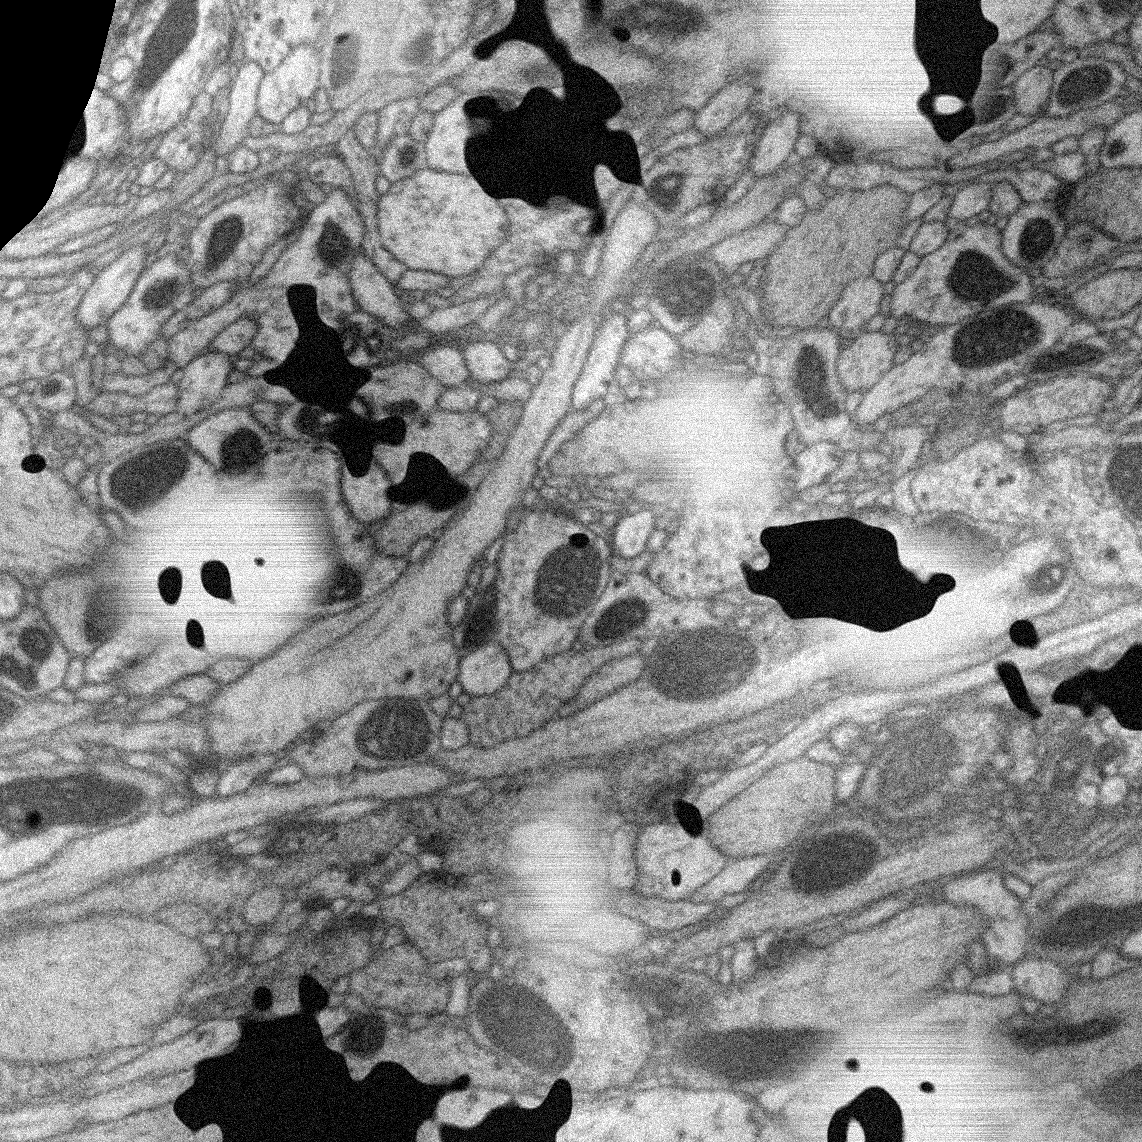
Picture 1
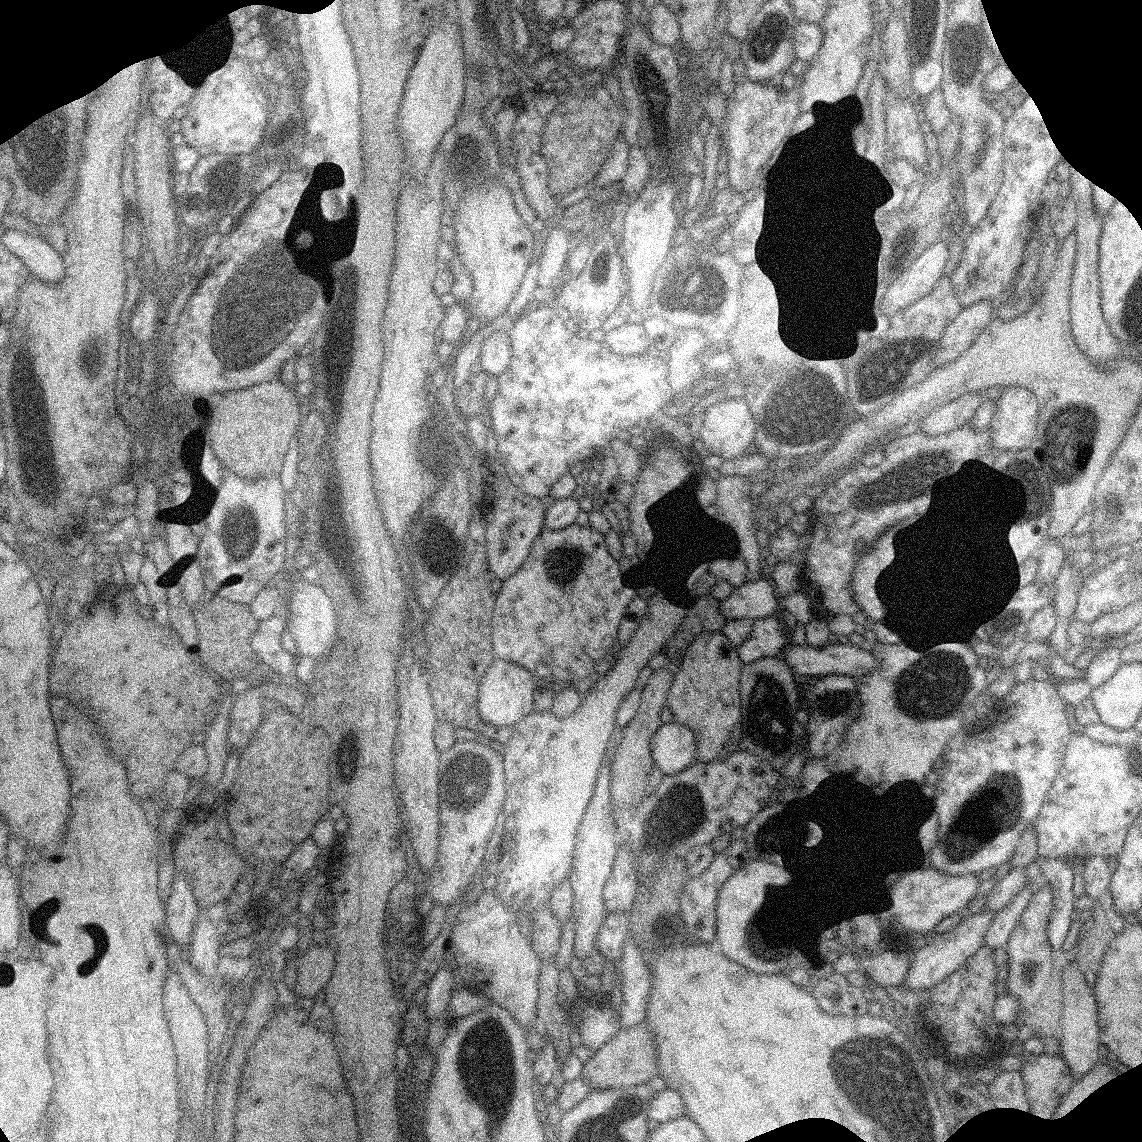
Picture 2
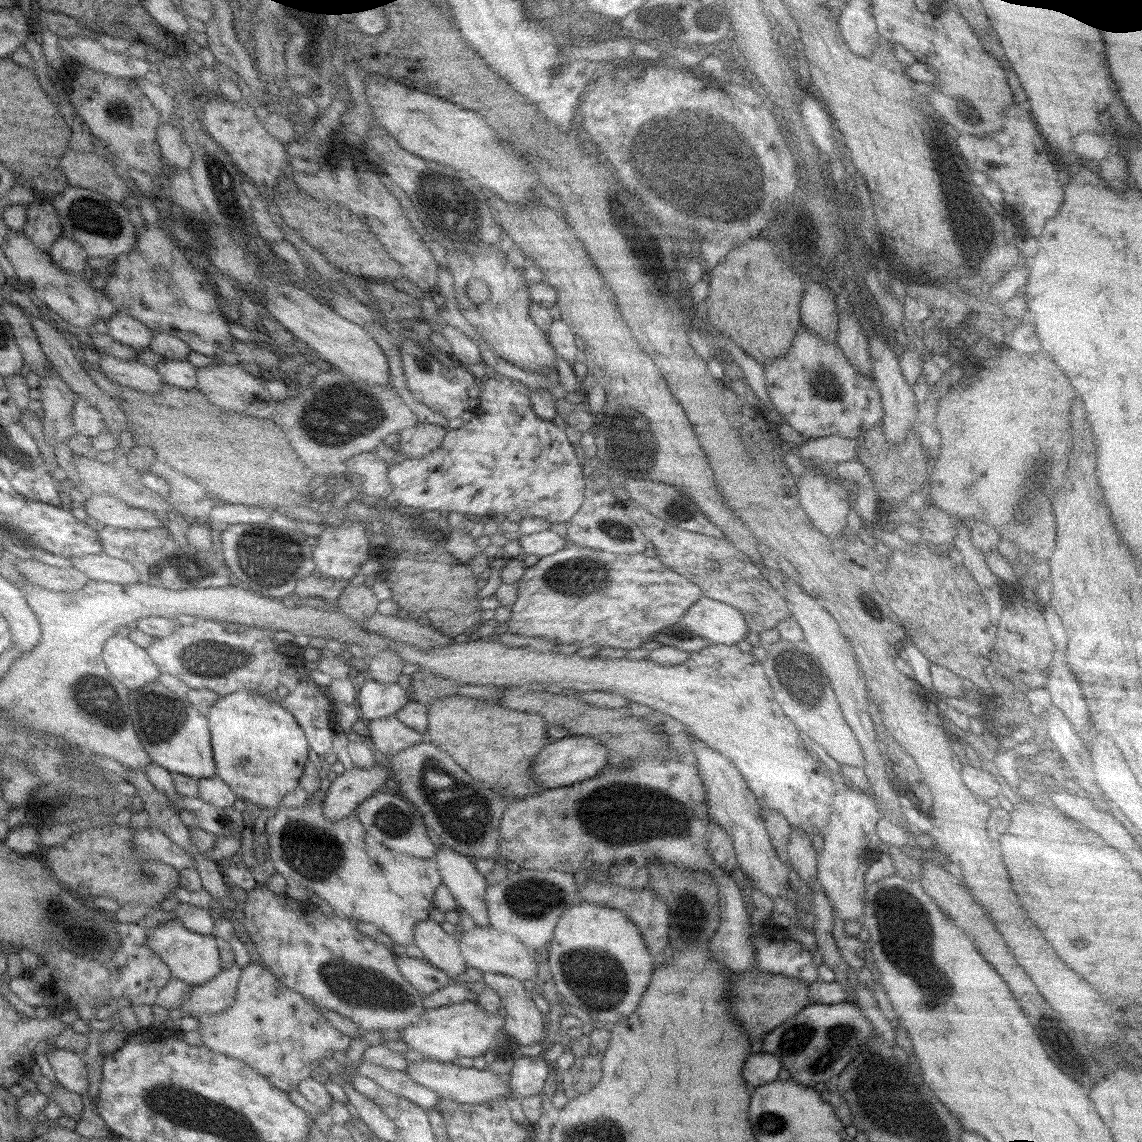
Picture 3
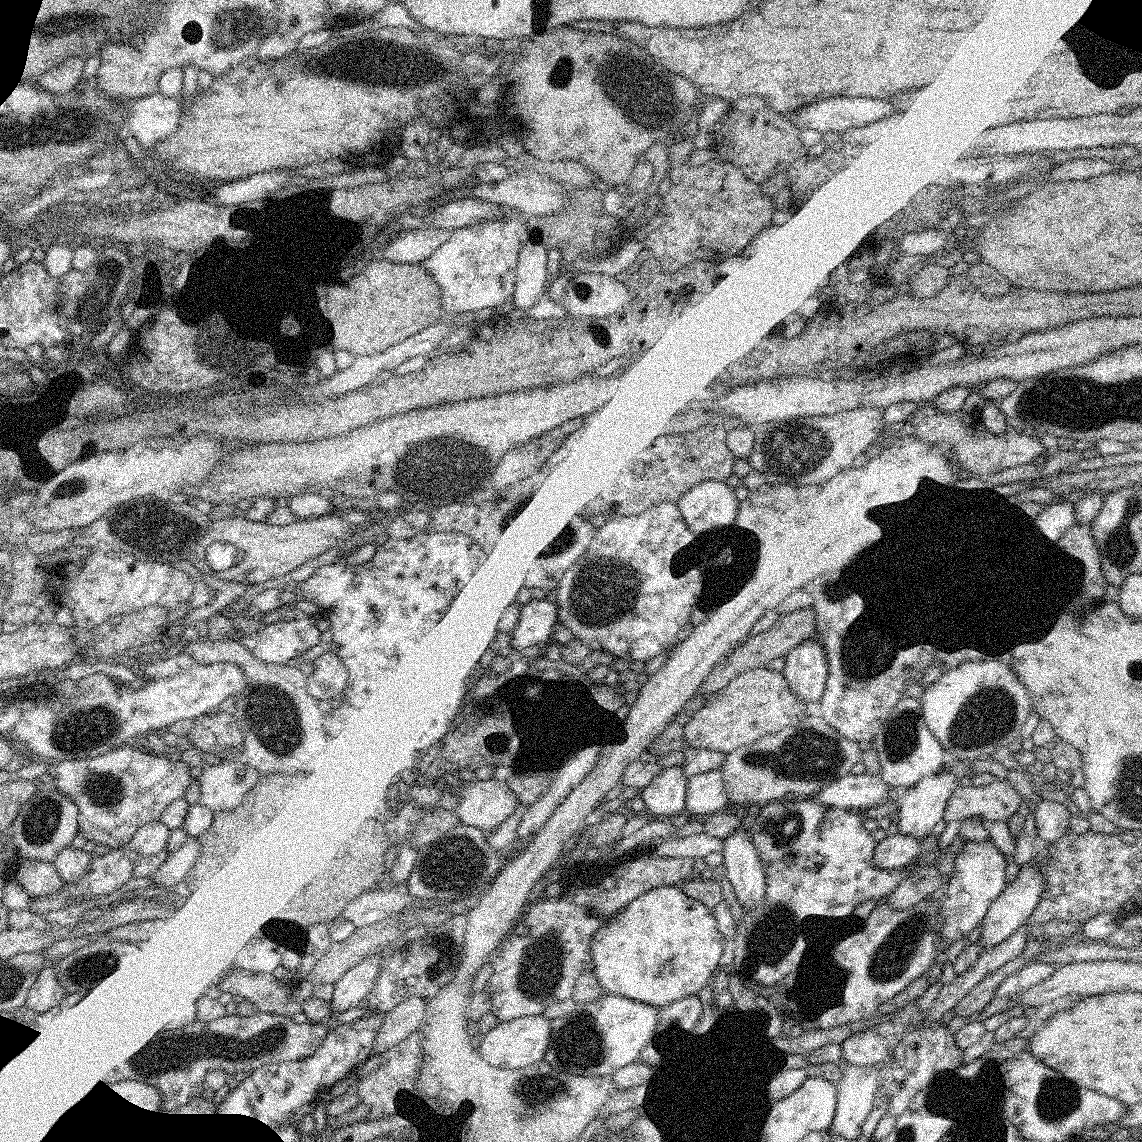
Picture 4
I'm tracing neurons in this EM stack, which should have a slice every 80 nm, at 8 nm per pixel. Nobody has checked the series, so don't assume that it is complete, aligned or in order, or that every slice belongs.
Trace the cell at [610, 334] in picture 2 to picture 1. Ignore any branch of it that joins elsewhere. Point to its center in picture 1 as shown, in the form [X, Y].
[774, 424]

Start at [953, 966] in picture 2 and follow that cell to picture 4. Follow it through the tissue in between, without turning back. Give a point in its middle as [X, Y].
[1012, 909]

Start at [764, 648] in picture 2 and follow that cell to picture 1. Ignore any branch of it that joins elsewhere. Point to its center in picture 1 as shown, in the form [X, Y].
[445, 363]

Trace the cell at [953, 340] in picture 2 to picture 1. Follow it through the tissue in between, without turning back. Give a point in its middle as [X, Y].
[732, 101]

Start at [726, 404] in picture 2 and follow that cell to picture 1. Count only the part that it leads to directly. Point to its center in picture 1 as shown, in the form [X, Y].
[647, 356]

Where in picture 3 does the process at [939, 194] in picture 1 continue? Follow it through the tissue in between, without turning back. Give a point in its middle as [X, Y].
[135, 375]

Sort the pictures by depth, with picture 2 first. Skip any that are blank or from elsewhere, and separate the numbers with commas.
2, 3, 4, 1

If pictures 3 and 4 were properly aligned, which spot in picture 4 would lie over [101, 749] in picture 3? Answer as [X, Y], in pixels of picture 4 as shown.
[589, 1115]

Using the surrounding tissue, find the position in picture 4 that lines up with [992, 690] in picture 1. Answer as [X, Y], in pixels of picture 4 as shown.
[164, 385]

